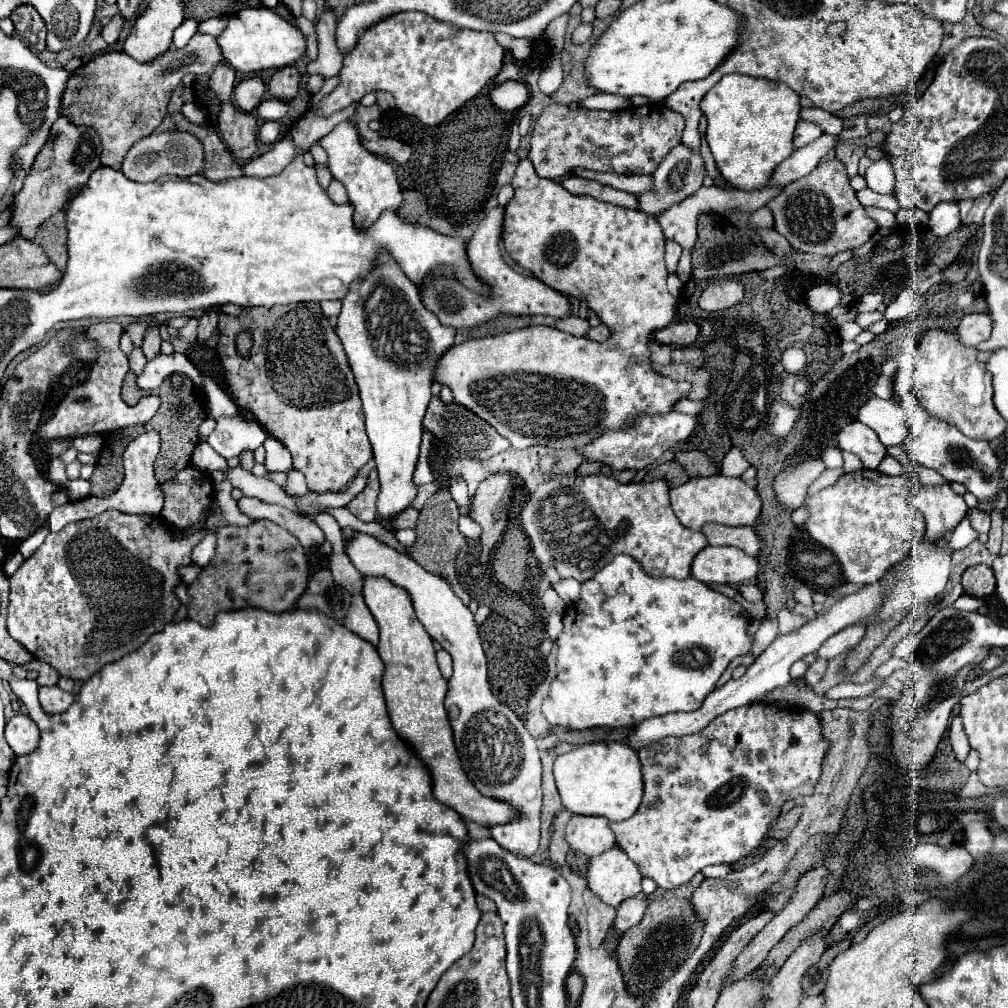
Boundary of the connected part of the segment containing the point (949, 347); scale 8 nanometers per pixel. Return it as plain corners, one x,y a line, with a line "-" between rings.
926,332
916,346
914,392
928,416
954,424
968,438
994,440
1004,434
1006,422
992,404
992,374
976,360
976,352
974,348
962,346
954,332

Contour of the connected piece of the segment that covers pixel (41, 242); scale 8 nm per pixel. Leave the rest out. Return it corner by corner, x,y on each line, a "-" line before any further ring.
60,210
58,214
54,214
52,218
48,218
40,230
36,232
34,242
44,250
44,254
48,256
48,260
58,268
64,270
66,268
66,228
64,228
64,210

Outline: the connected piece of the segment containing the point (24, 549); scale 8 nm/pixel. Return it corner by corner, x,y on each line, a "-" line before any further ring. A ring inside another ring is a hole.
44,526
42,530
38,530
38,532
32,534
30,538
26,538
26,540
22,542
22,546
20,546
20,554
22,554
24,558
30,558
30,556
38,550
38,546
44,542
44,538
46,538
48,532
50,532
50,530

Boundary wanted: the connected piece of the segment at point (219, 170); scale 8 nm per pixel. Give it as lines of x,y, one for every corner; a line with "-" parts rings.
181,112
172,114
173,122
178,130
192,132
200,138
206,152
206,168
204,176
212,182
222,182
230,178
244,176
242,166
234,160
232,152
226,148
226,144
220,140
216,128
212,124
192,124

